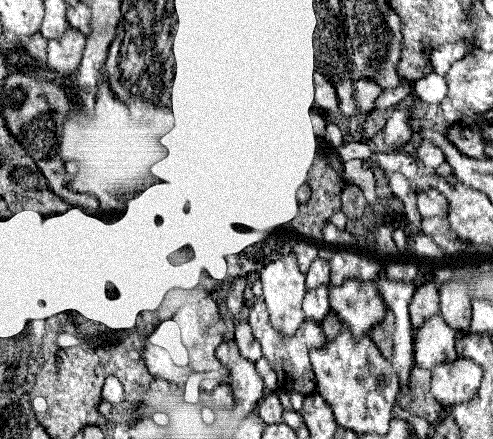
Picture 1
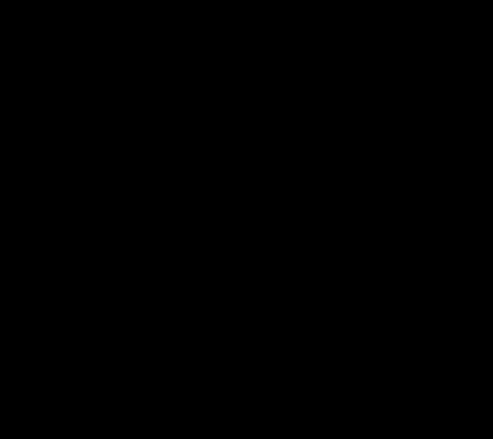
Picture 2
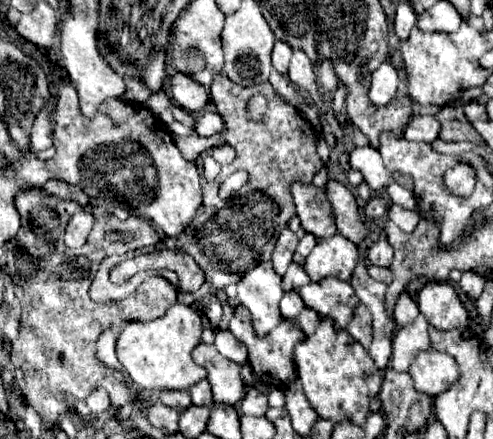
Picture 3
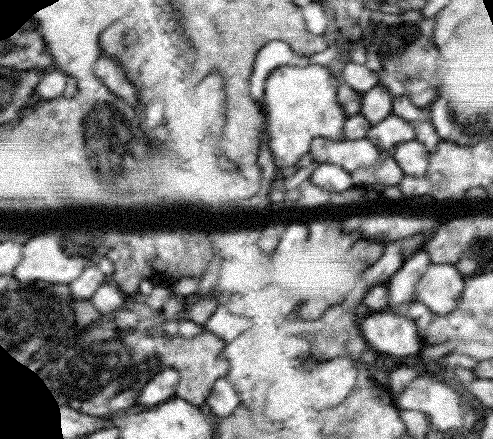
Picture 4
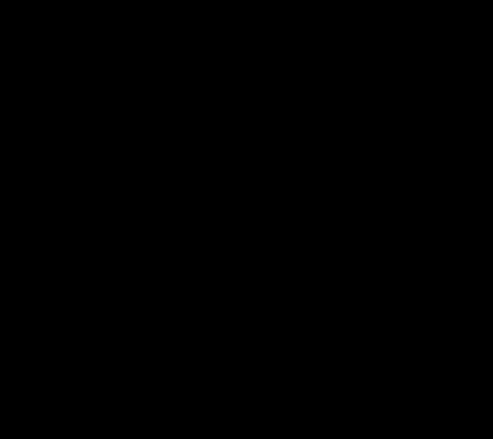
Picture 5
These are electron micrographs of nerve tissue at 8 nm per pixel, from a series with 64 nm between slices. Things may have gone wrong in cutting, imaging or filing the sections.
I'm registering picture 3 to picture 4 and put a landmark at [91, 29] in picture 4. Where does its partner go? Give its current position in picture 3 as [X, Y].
[13, 199]

